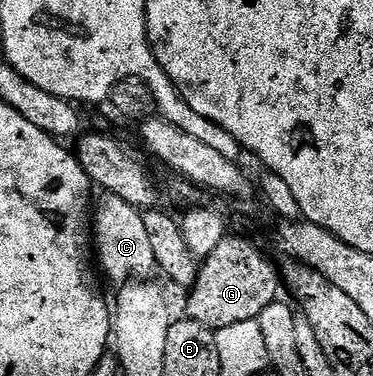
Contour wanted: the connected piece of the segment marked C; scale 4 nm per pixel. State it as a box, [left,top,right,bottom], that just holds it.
[93,194,156,282]

